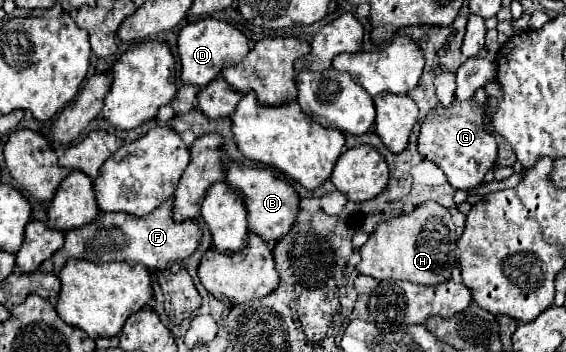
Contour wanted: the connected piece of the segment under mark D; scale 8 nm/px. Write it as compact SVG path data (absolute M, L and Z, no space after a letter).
M203 18L187 24L179 32L179 60L181 60L181 80L185 84L207 86L219 76L219 72L231 64L239 64L249 52L249 40L235 26L217 18Z

